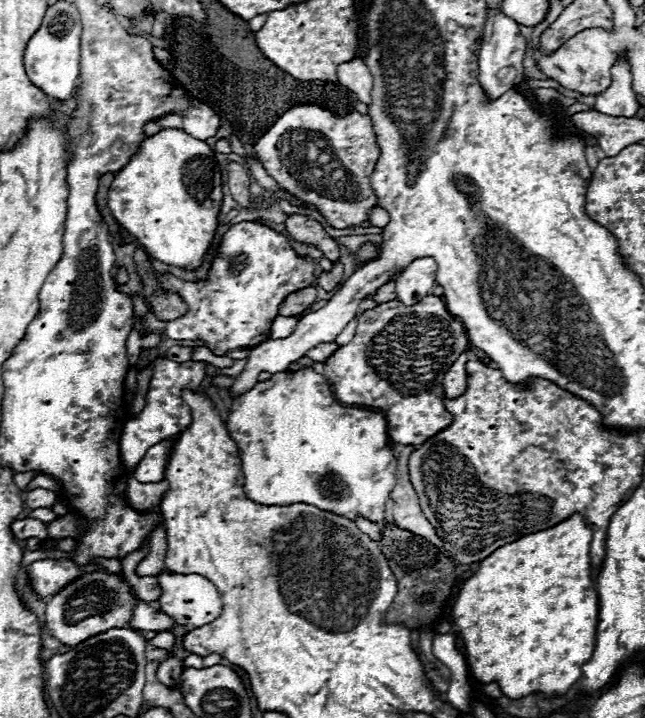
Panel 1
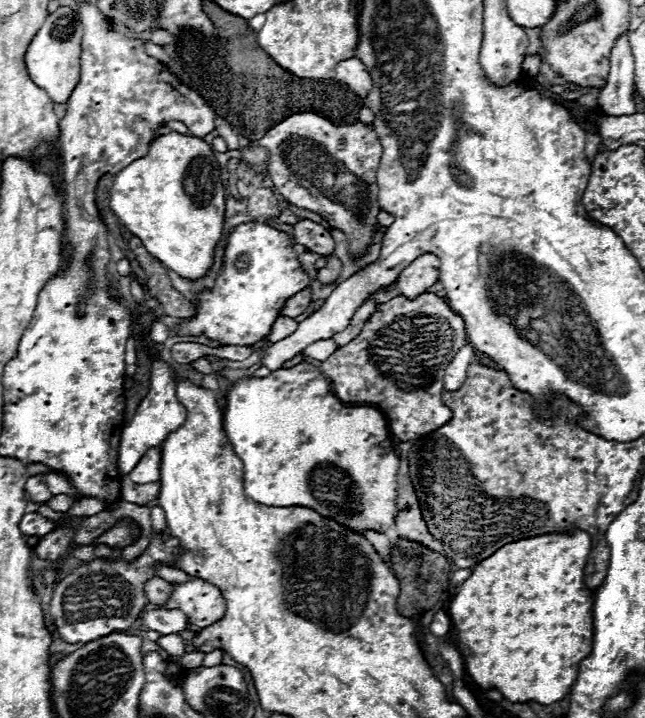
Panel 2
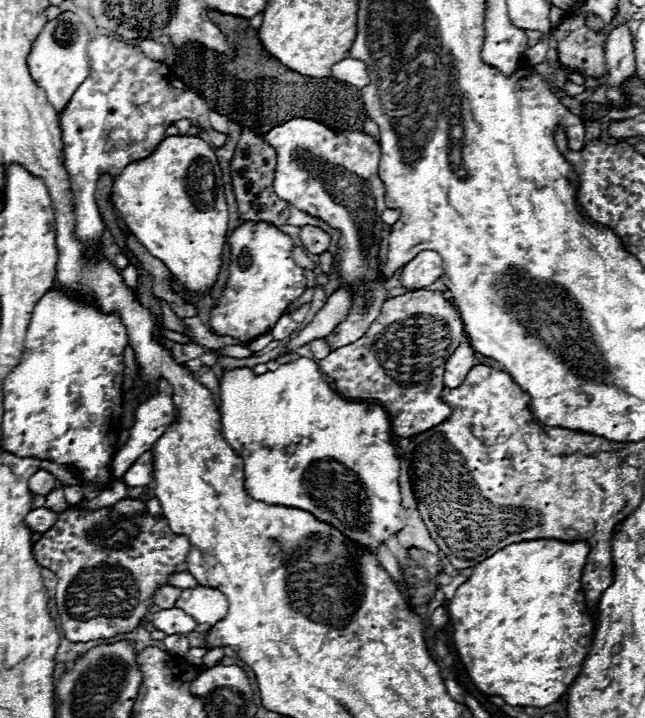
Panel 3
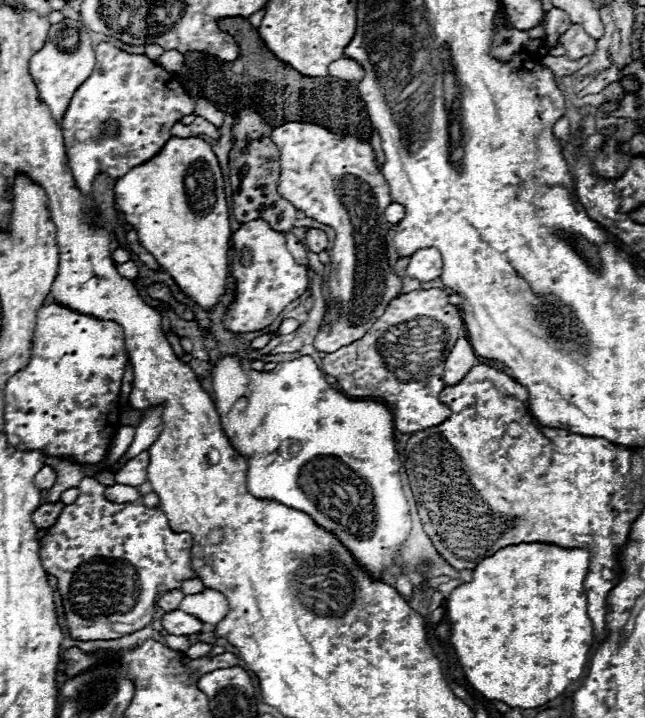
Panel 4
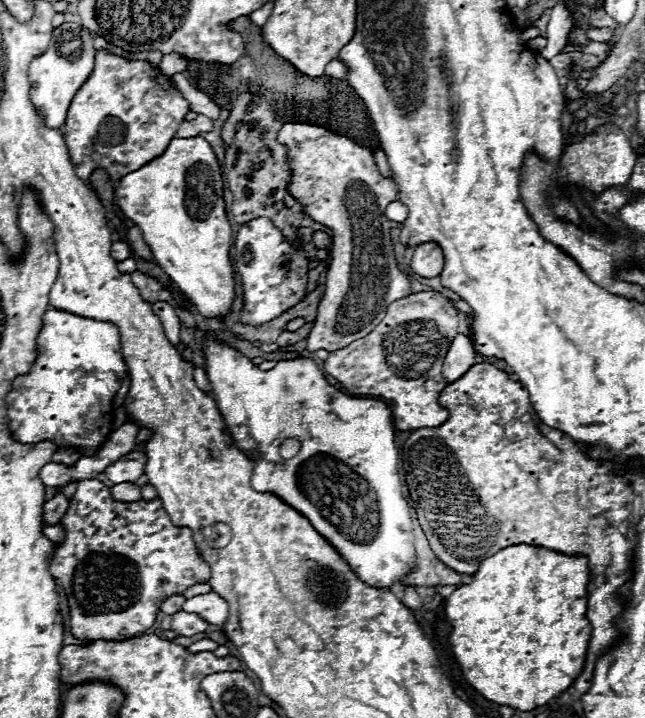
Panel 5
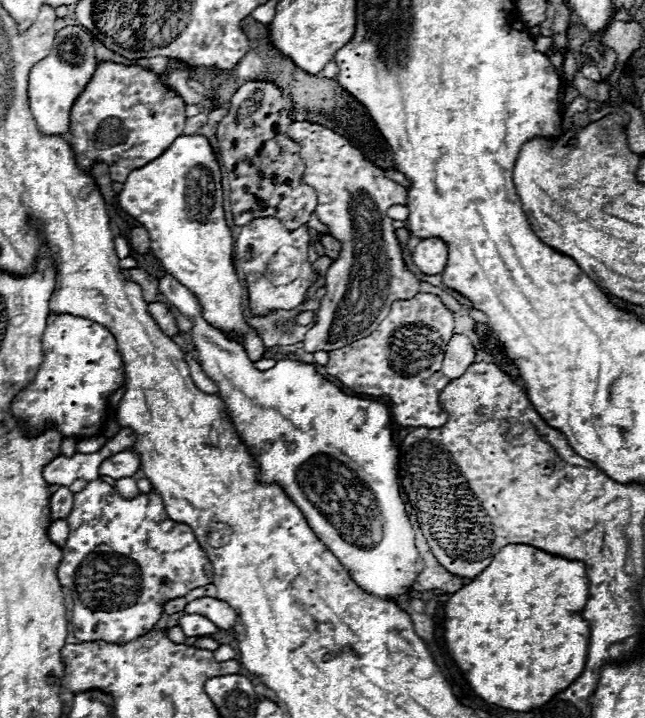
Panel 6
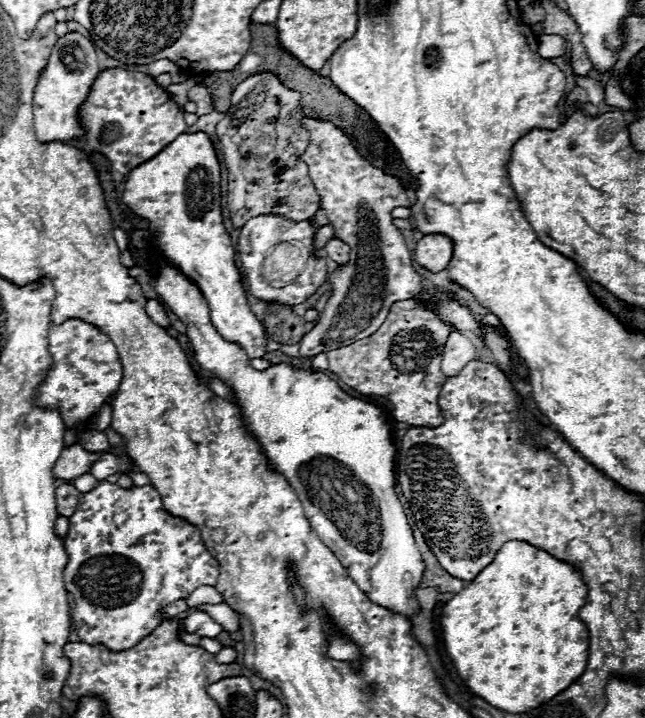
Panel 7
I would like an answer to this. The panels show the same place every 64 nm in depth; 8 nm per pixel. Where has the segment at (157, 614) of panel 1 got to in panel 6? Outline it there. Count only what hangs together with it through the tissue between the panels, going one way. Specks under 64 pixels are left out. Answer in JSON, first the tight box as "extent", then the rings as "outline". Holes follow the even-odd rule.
{"extent":[178,614,220,636],"outline":[[[184,614],[180,618],[178,626],[182,628],[182,632],[186,636],[212,636],[214,632],[220,630],[214,622],[210,622],[202,614]]]}

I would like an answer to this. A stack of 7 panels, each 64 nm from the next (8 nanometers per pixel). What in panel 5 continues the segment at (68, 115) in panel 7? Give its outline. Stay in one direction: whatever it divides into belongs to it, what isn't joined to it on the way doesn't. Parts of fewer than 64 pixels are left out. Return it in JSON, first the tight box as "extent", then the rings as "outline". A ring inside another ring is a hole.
{"extent":[28,22,94,130],"outline":[[[66,22],[58,28],[54,28],[52,40],[56,46],[48,46],[48,50],[34,58],[30,62],[28,68],[28,80],[30,80],[30,100],[34,104],[34,108],[38,108],[44,116],[44,122],[48,128],[60,130],[66,122],[66,112],[68,106],[74,98],[74,94],[80,90],[80,86],[88,80],[88,76],[94,70],[94,44],[92,44],[92,36],[86,28],[82,28],[80,24],[72,24]]]}

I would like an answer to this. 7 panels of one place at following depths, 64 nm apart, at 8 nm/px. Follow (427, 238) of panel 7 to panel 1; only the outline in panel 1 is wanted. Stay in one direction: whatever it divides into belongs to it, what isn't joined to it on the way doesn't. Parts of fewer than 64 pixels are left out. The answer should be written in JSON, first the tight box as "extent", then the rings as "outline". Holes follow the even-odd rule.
{"extent":[394,256,436,306],"outline":[[[432,256],[416,258],[408,268],[402,270],[402,274],[394,280],[396,282],[396,294],[406,304],[412,306],[420,298],[424,298],[436,284],[436,260]]]}

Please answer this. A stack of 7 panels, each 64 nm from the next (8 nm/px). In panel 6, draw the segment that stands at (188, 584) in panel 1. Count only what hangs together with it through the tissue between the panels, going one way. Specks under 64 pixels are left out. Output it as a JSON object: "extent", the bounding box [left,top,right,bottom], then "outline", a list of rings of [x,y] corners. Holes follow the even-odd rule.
{"extent":[184,598,236,630],"outline":[[[198,598],[190,604],[186,604],[184,612],[188,614],[204,614],[206,618],[212,618],[220,630],[232,630],[236,622],[236,612],[222,600],[214,598]]]}

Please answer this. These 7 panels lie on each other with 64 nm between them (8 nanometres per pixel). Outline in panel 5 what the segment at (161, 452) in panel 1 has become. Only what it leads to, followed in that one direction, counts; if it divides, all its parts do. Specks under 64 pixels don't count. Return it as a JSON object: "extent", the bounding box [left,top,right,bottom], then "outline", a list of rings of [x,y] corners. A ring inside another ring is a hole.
{"extent":[104,450,146,482],"outline":[[[140,450],[128,452],[122,458],[118,458],[116,462],[112,462],[104,474],[114,482],[136,482],[142,474],[144,474],[144,464],[146,464],[146,454]]]}

